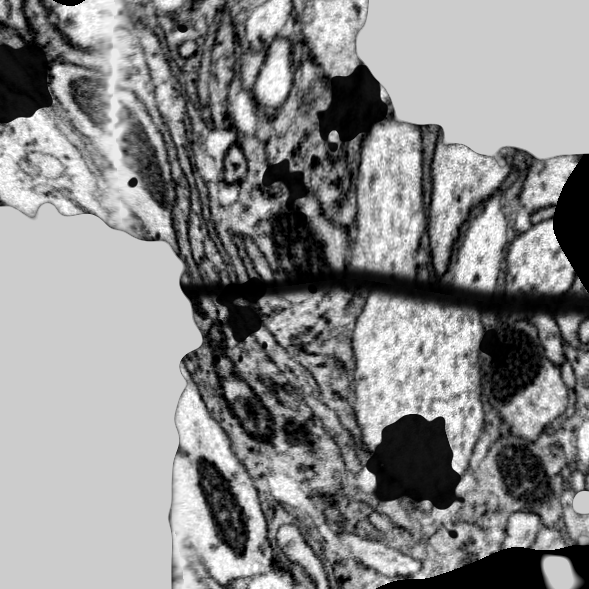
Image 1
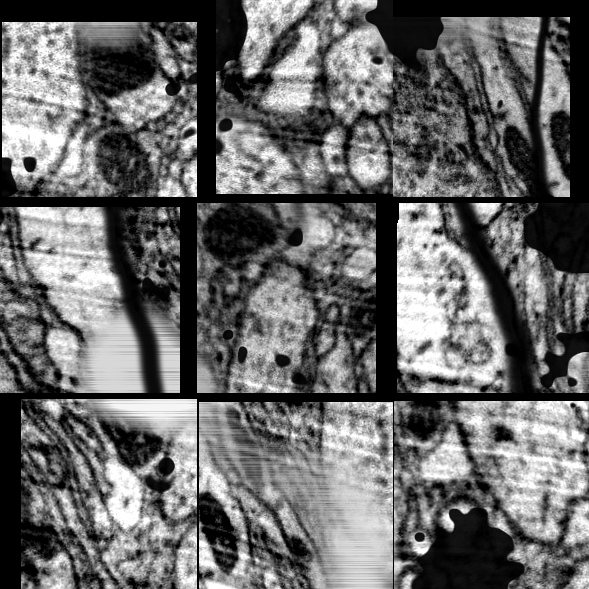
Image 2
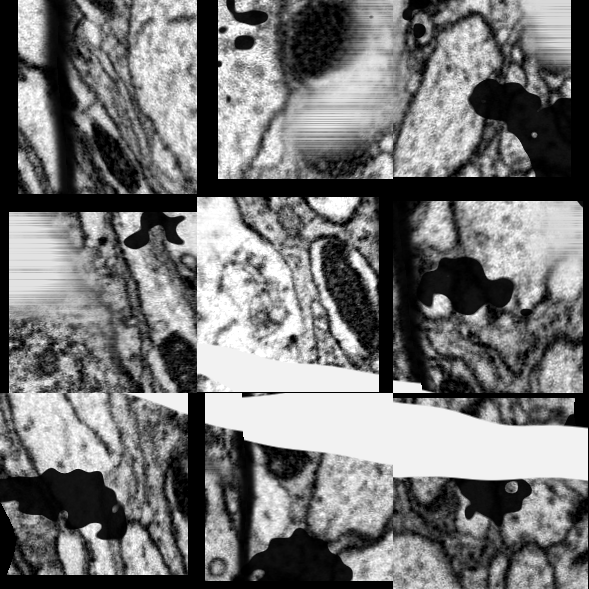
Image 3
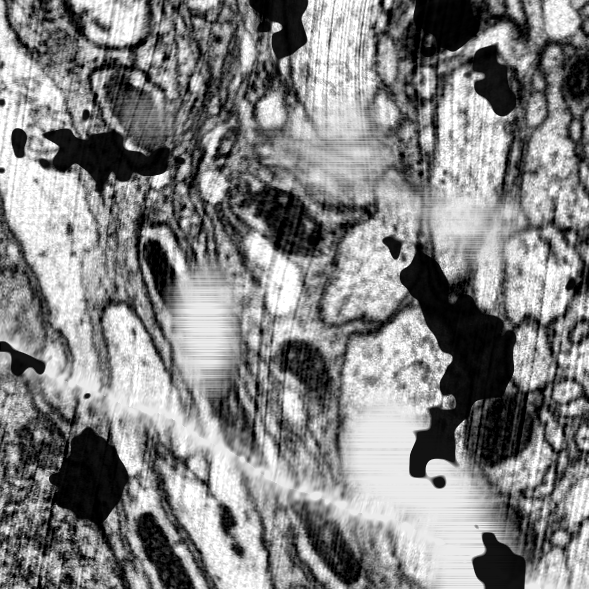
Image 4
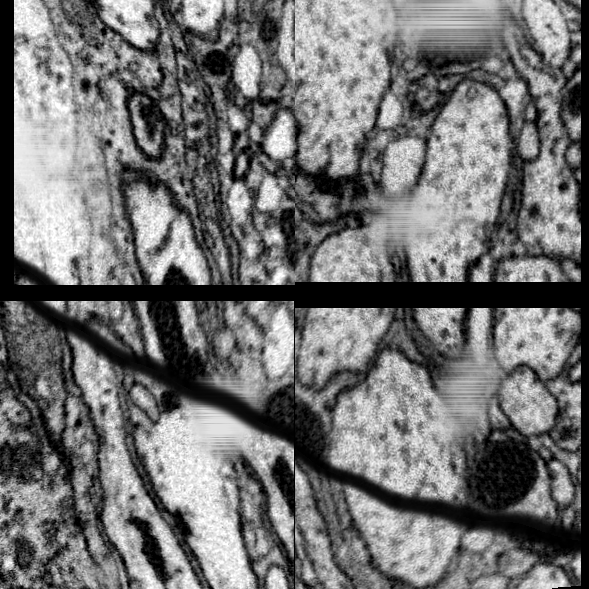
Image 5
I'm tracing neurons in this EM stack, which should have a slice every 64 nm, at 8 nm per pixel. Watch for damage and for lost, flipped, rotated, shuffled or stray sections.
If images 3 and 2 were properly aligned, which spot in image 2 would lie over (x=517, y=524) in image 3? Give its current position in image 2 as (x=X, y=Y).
(x=344, y=96)

